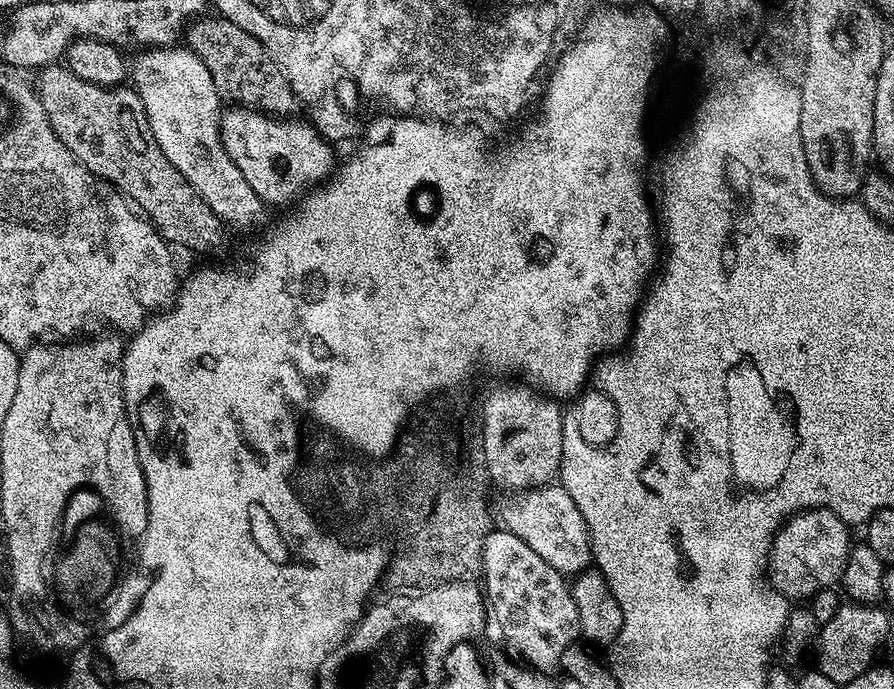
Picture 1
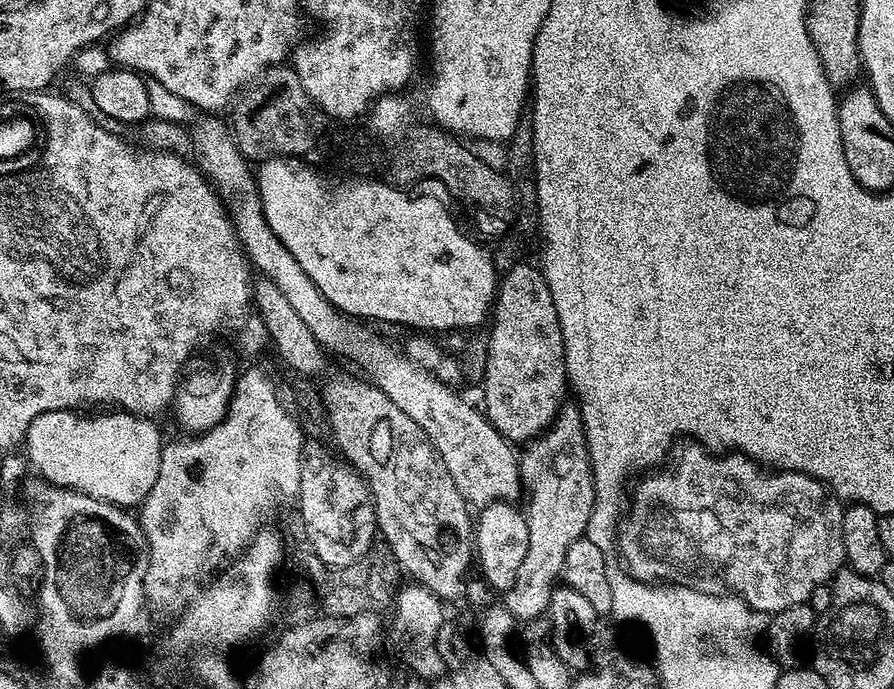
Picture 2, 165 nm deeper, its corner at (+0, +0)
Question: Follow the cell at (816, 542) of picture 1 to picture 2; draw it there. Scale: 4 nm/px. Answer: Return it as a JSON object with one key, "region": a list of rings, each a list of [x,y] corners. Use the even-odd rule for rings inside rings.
{"region":[[[691,438],[677,443],[673,447],[667,463],[659,470],[649,471],[645,476],[648,477],[637,486],[636,493],[633,496],[631,493],[626,515],[618,529],[618,556],[624,559],[623,567],[635,580],[683,584],[685,588],[697,588],[699,592],[719,593],[721,590],[727,589],[729,593],[739,596],[756,612],[775,614],[790,606],[806,604],[810,594],[814,594],[815,588],[829,583],[836,573],[845,567],[842,524],[846,508],[840,497],[834,495],[831,488],[818,478],[801,472],[762,470],[761,465],[742,452],[730,451],[717,454]]]}

